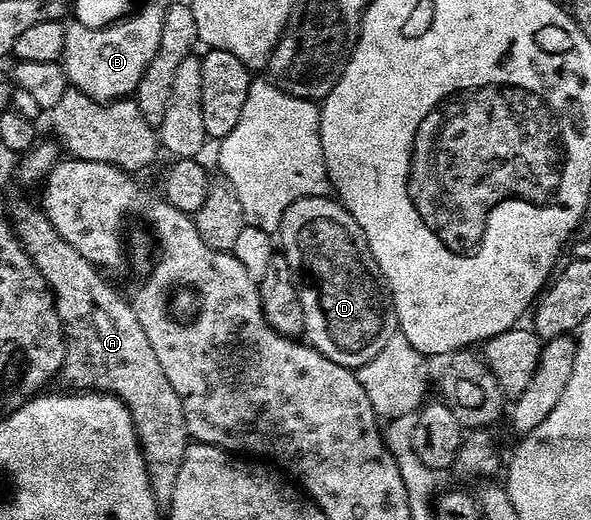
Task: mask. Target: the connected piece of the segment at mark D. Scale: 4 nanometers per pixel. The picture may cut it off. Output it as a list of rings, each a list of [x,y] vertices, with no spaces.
[[[335,197],[303,198],[286,208],[280,221],[279,238],[279,253],[286,256],[286,264],[290,264],[298,283],[304,317],[303,337],[319,354],[334,360],[334,364],[359,368],[374,360],[388,342],[384,329],[388,322],[390,326],[393,317],[392,296],[380,274],[378,260],[374,260],[374,252],[370,252],[370,244],[362,228],[358,228],[358,220],[354,220]]]

